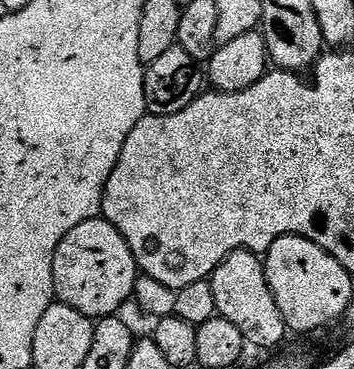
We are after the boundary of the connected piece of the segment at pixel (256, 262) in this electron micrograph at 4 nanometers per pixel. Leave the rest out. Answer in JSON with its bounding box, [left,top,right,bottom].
[210,251,286,347]

